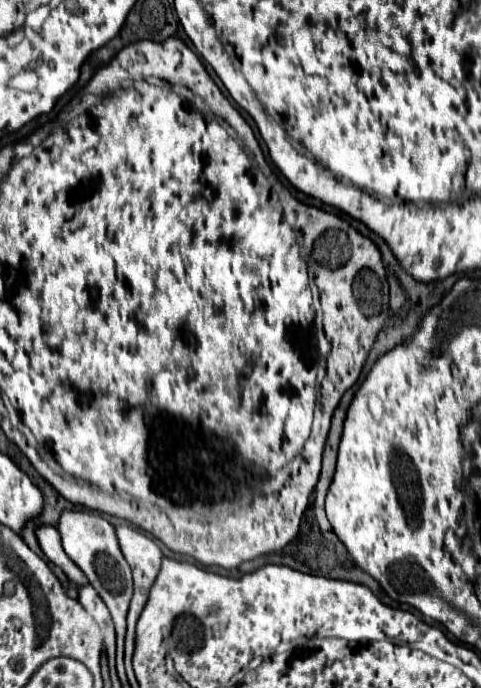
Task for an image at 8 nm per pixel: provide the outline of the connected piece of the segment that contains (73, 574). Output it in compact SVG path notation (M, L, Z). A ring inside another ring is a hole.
M44 525L36 531L38 535L38 543L42 547L42 551L46 553L46 557L56 563L72 583L86 583L86 575L82 575L82 571L78 571L78 567L74 567L74 561L62 551L62 543L60 543L60 535L54 527Z

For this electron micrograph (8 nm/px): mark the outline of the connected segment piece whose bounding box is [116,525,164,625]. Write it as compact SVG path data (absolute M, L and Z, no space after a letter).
M116 525L116 535L122 553L126 555L126 561L134 571L134 599L128 611L128 625L136 625L138 615L142 613L142 607L146 605L146 599L150 595L150 587L154 585L154 579L158 577L158 571L162 567L164 553L150 537L138 533L128 525Z

